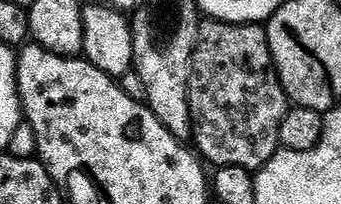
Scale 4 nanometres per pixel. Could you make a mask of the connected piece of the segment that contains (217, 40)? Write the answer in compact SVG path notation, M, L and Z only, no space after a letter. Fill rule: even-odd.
M200 21L187 95L194 149L208 163L211 161L212 167L232 166L257 172L280 150L279 129L289 99L275 70L262 25Z

